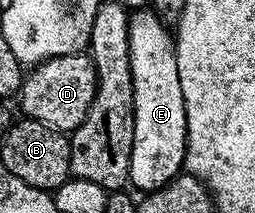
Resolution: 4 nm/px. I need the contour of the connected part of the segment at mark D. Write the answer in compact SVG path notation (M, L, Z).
M89 53L65 54L39 62L23 77L16 102L22 105L22 114L54 130L73 132L88 116L96 96L98 77Z

